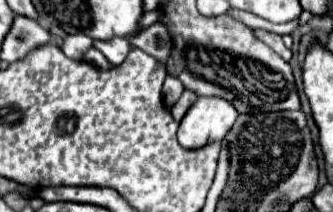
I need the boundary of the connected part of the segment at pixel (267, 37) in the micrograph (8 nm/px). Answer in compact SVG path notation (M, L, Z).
M254 30L254 36L256 36L258 40L262 40L266 46L270 46L270 48L272 48L276 54L280 54L284 60L290 60L290 58L292 58L292 52L284 46L280 34L274 34L274 32L268 32L268 30Z

